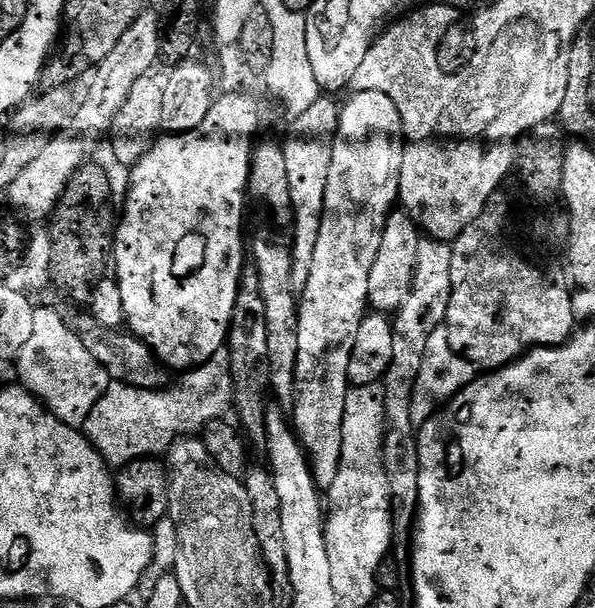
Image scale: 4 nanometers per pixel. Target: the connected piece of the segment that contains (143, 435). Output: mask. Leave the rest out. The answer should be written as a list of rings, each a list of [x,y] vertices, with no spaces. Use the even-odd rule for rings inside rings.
[[[227,349],[214,352],[214,356],[210,356],[210,360],[187,371],[181,378],[184,379],[181,380],[180,386],[174,387],[175,385],[173,385],[171,388],[163,390],[143,390],[121,382],[112,382],[106,388],[106,392],[98,400],[98,404],[94,404],[94,412],[90,412],[90,416],[86,416],[82,433],[92,443],[94,449],[101,454],[109,467],[119,468],[139,458],[167,455],[168,449],[176,443],[177,438],[199,435],[205,426],[221,421],[227,415],[224,413],[227,410],[229,413],[233,409],[234,380]]]

